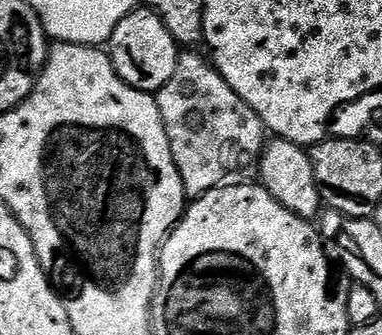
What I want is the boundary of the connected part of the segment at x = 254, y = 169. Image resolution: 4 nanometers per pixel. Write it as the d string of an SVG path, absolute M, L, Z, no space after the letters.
M185 51L178 56L177 66L175 67L175 75L171 75L171 79L156 93L157 106L159 107L159 115L163 115L163 127L167 131L167 139L171 143L171 155L175 159L175 167L179 171L179 175L183 179L183 187L185 188L185 196L189 199L196 199L204 195L207 191L218 189L224 185L244 185L252 182L258 176L259 166L261 164L261 155L265 152L267 144L267 130L265 125L259 119L259 115L246 103L241 96L233 90L227 83L227 79L223 79L221 72L217 70L217 66L213 64L208 56L200 57L197 51Z

